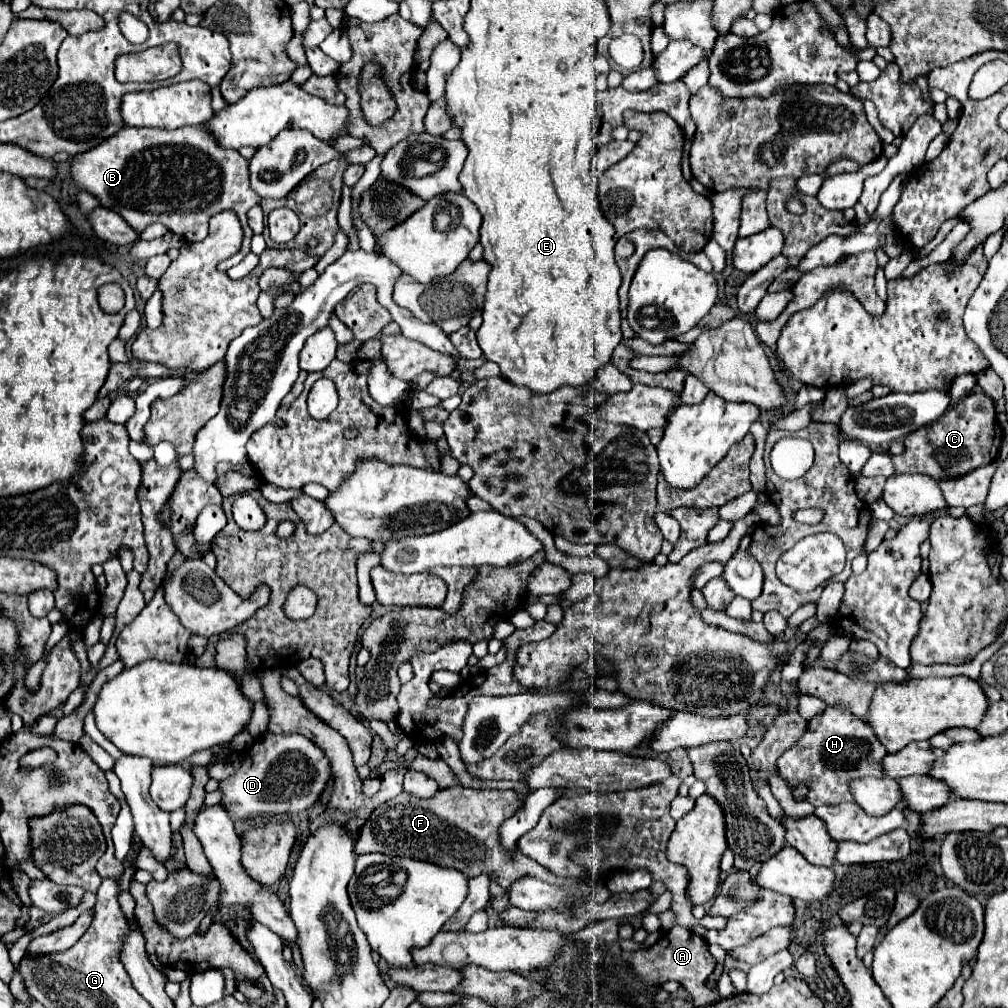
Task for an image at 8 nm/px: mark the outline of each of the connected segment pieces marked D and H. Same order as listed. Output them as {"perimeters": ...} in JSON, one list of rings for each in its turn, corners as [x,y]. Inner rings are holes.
{"perimeters":[[[[263,733],[243,753],[239,769],[227,779],[219,781],[223,793],[221,807],[237,819],[251,819],[257,815],[297,815],[315,805],[325,791],[331,777],[331,763],[323,749],[315,747],[311,739],[299,733],[273,735]]],[[[827,707],[823,715],[813,717],[807,723],[803,737],[779,757],[777,769],[791,787],[801,781],[811,783],[807,801],[813,807],[839,805],[845,801],[853,801],[851,791],[847,791],[847,783],[851,779],[865,775],[883,777],[883,755],[887,755],[885,747],[879,743],[879,739],[875,739],[875,733],[871,731],[871,727],[867,727],[867,723],[863,723],[861,717],[855,717],[849,711],[837,707]]]]}

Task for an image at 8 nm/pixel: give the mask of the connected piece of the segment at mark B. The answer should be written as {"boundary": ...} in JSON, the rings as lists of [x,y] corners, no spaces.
{"boundary":[[[123,127],[119,133],[111,135],[97,147],[71,157],[71,177],[77,187],[81,187],[83,191],[97,197],[103,207],[119,213],[137,235],[141,235],[143,229],[147,225],[151,225],[153,221],[159,221],[169,231],[173,231],[175,235],[179,235],[181,239],[185,239],[189,243],[201,241],[207,237],[207,227],[209,227],[211,215],[225,211],[225,209],[235,209],[235,213],[241,219],[245,239],[243,239],[243,247],[237,255],[219,263],[219,271],[227,271],[229,267],[237,265],[251,251],[253,231],[247,225],[247,211],[261,201],[261,197],[249,185],[247,163],[249,161],[243,159],[239,155],[239,151],[219,147],[219,143],[215,143],[213,137],[203,127],[183,127],[179,131]]]}

